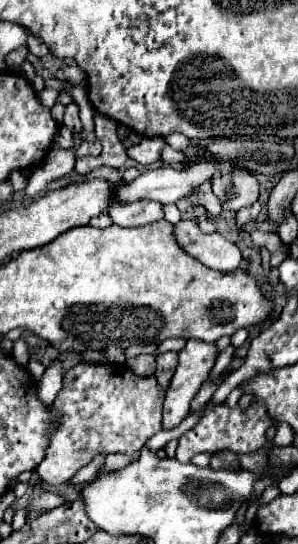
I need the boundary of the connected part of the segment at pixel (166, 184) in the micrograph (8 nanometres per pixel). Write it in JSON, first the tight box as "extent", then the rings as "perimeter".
{"extent":[111,159,221,205],"perimeter":[[[201,159],[201,161],[197,161],[195,165],[189,165],[183,171],[177,171],[177,169],[171,169],[171,167],[161,167],[161,169],[145,171],[139,177],[135,177],[131,183],[113,187],[111,203],[129,203],[129,201],[139,201],[139,199],[153,199],[153,201],[159,201],[163,205],[177,203],[177,201],[185,199],[191,191],[199,189],[203,183],[209,183],[211,177],[217,173],[217,169],[221,169],[221,165],[217,165],[217,161],[209,161],[209,159],[203,161]]]}

